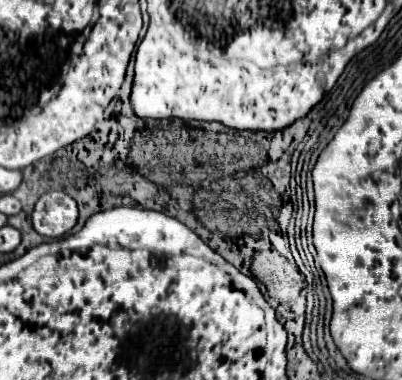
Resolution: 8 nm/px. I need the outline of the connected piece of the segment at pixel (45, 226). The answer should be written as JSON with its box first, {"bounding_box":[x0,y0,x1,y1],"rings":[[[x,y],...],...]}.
{"bounding_box":[32,191,78,239],"rings":[[[64,191],[44,193],[32,213],[34,229],[50,239],[66,235],[78,221],[78,205]]]}

